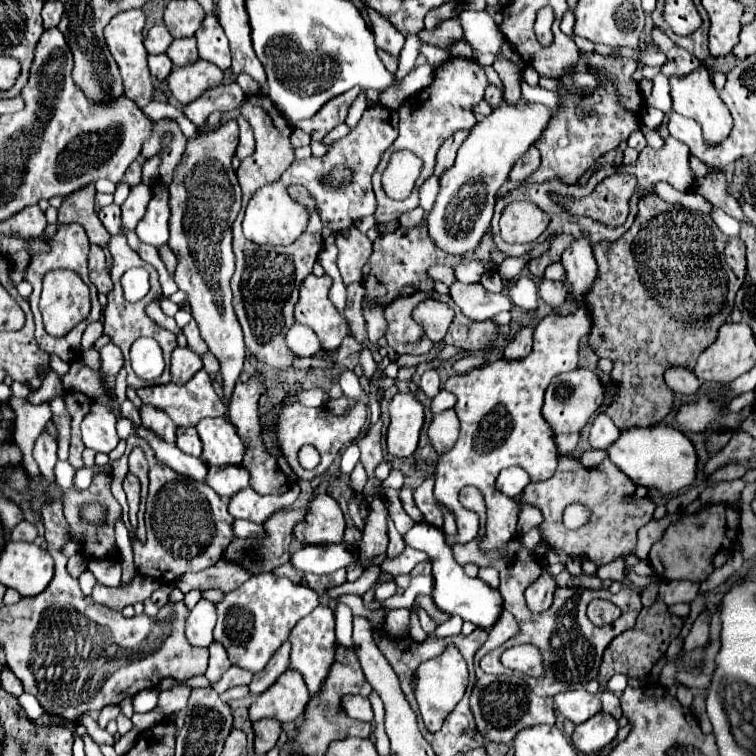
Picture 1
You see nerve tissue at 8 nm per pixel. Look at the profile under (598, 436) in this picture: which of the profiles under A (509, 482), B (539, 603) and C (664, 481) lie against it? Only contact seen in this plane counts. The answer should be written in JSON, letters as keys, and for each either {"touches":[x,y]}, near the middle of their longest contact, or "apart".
{"A":"apart","B":"apart","C":{"touches":[614,441]}}

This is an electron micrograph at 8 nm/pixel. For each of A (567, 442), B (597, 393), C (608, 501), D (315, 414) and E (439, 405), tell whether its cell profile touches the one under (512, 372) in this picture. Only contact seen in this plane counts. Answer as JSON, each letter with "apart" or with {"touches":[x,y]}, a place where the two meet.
{"A":{"touches":[556,445]},"B":{"touches":[544,398]},"C":{"touches":[552,475]},"D":"apart","E":{"touches":[452,396]}}

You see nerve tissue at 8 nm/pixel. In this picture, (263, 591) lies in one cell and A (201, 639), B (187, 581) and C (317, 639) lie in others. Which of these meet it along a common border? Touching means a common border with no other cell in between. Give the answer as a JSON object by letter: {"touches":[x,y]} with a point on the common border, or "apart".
{"A":{"touches":[215,621]},"B":{"touches":[237,587]},"C":{"touches":[300,619]}}

